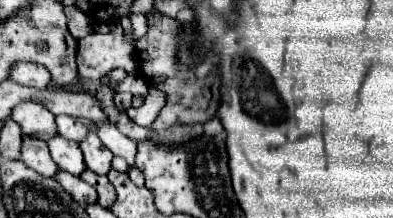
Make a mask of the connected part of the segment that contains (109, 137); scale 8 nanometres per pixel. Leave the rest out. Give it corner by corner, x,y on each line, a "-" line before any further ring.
95,123
95,133
97,137
103,141
103,145
113,153
113,155
121,155
125,157
125,161
129,165
133,165
135,161
135,153
137,153
137,143
133,143
131,139
127,139
115,125
107,123
107,129
105,129
105,123

